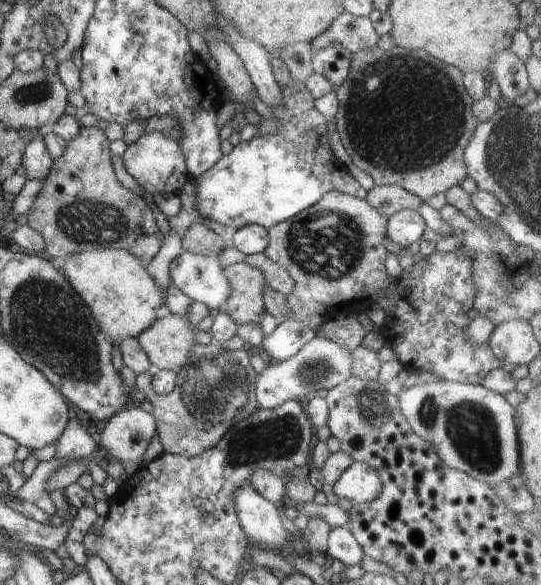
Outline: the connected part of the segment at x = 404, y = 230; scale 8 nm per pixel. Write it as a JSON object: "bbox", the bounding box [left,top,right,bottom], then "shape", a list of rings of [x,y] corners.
{"bbox":[386,209,426,247],"shape":[[[405,209],[389,217],[386,235],[392,242],[408,247],[421,239],[426,227],[424,218],[418,212]]]}

